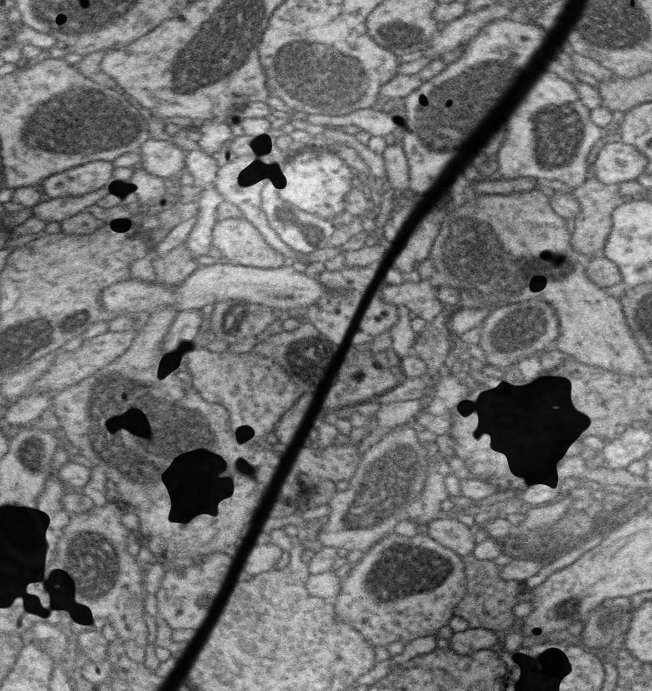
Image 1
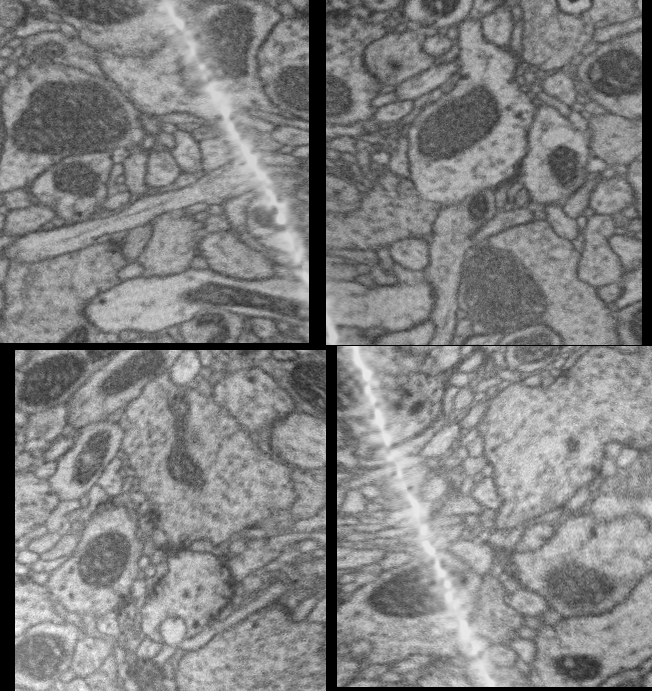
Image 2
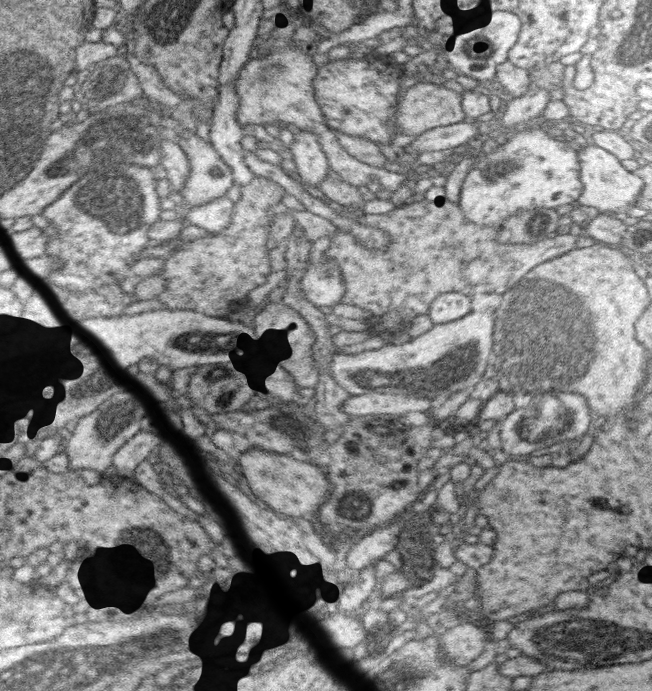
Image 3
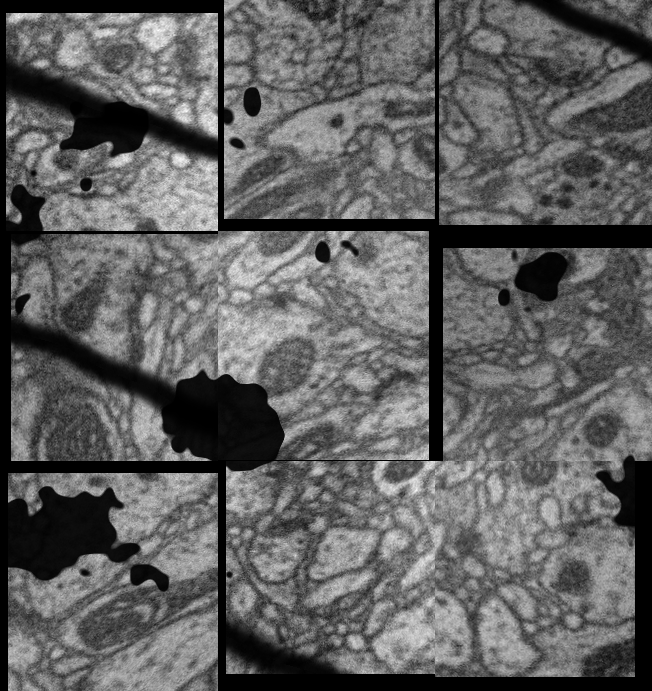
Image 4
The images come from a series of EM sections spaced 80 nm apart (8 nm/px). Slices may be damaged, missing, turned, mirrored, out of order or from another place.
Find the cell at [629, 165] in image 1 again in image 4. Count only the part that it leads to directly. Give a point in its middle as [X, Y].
[157, 32]

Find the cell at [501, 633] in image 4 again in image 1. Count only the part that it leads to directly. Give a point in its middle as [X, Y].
[548, 139]

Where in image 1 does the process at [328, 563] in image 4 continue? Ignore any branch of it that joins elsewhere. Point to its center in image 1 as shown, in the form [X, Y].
[402, 23]

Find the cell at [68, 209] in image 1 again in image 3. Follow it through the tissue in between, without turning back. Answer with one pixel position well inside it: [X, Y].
[29, 243]

